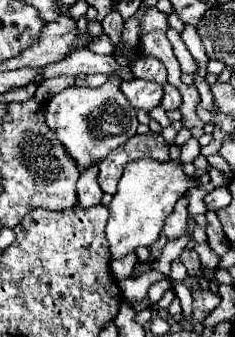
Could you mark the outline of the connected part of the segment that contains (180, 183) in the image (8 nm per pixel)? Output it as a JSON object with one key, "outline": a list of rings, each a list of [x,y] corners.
{"outline":[[[142,158],[130,162],[118,182],[118,190],[108,204],[108,224],[106,224],[106,238],[110,242],[110,252],[114,260],[124,258],[126,254],[134,252],[138,246],[152,246],[164,226],[164,220],[172,214],[180,196],[186,196],[190,188],[200,186],[196,178],[184,174],[182,162],[168,160],[156,162],[150,158]]]}

